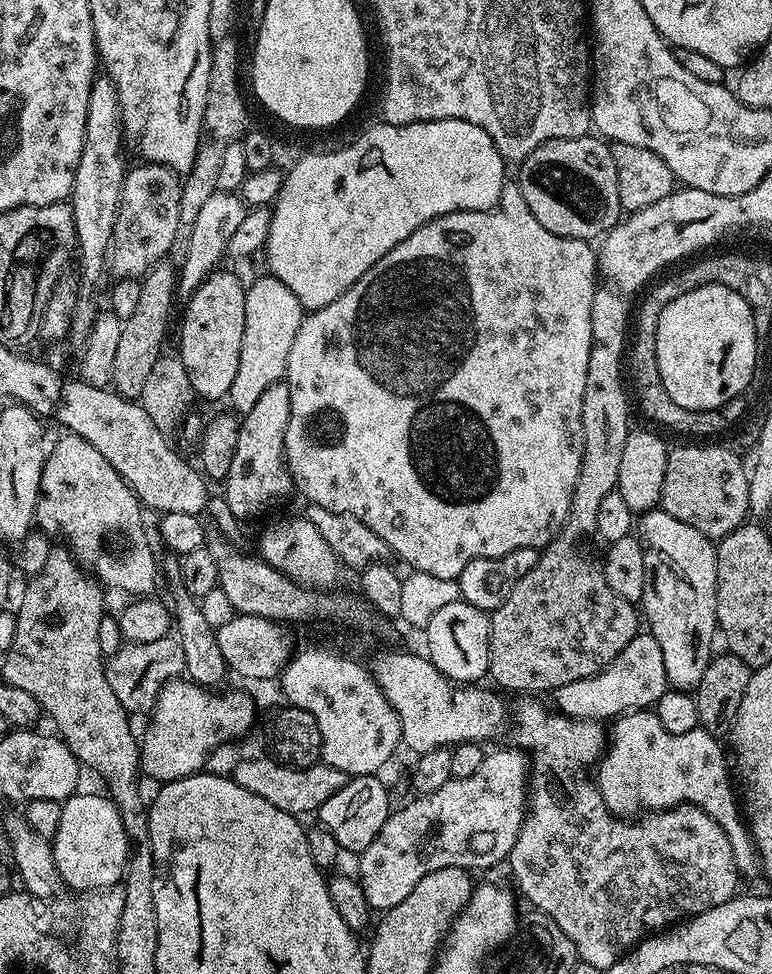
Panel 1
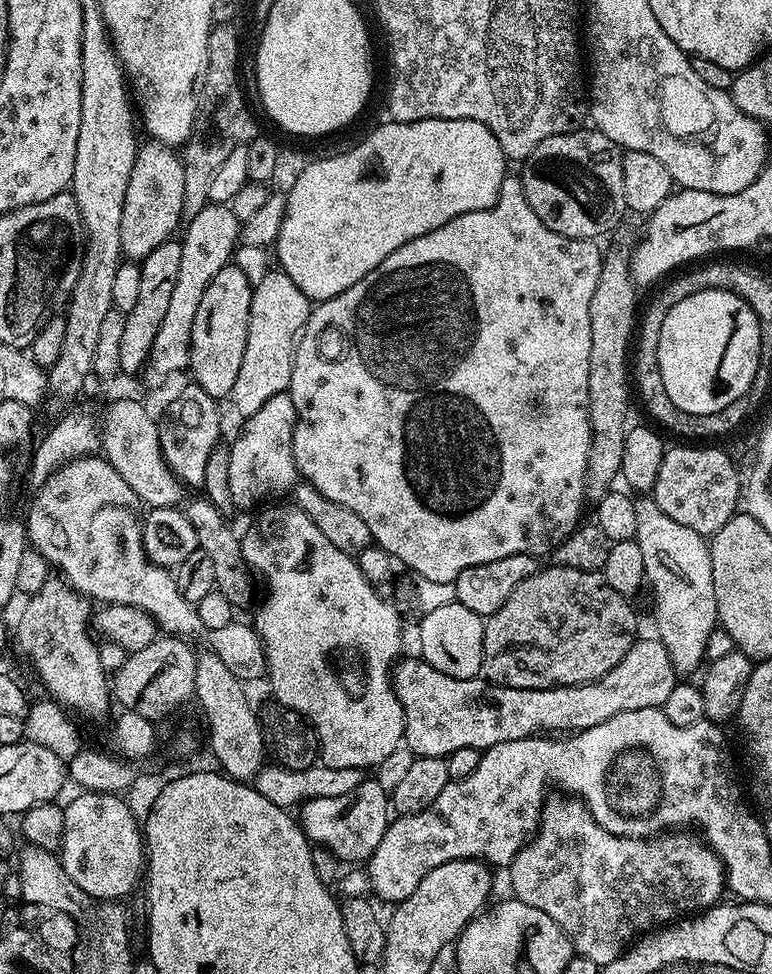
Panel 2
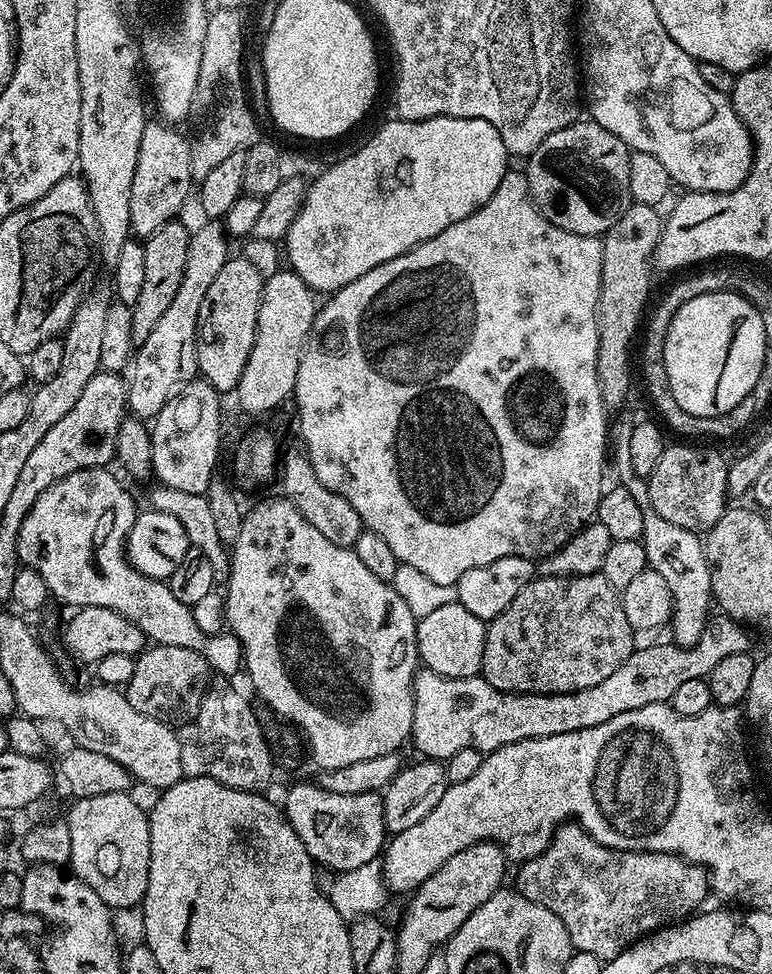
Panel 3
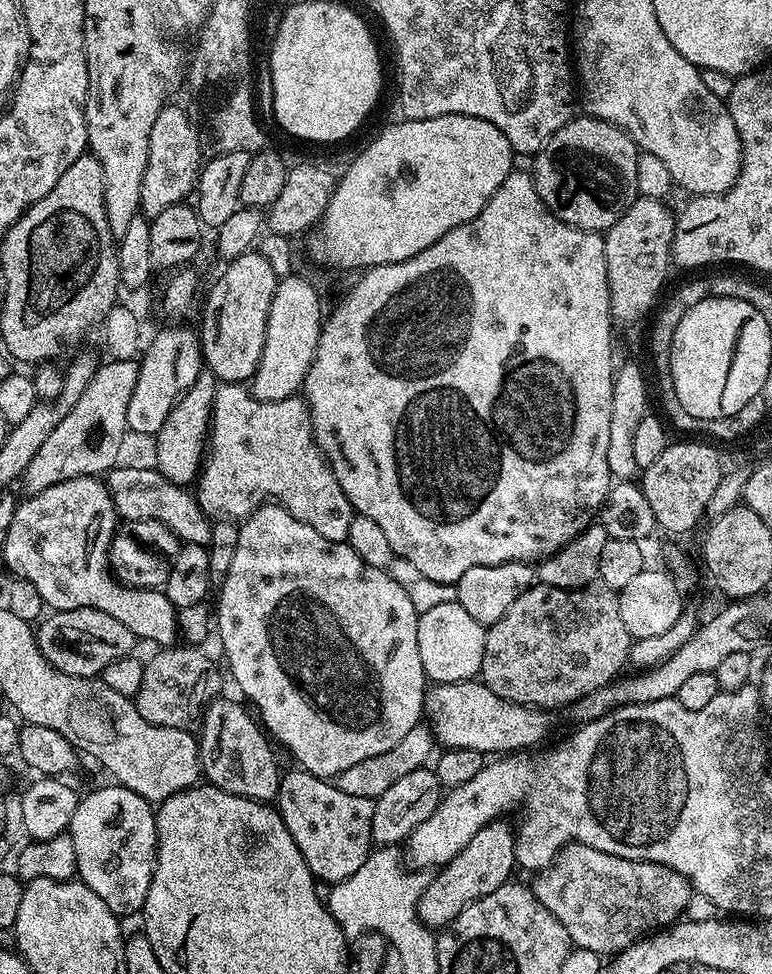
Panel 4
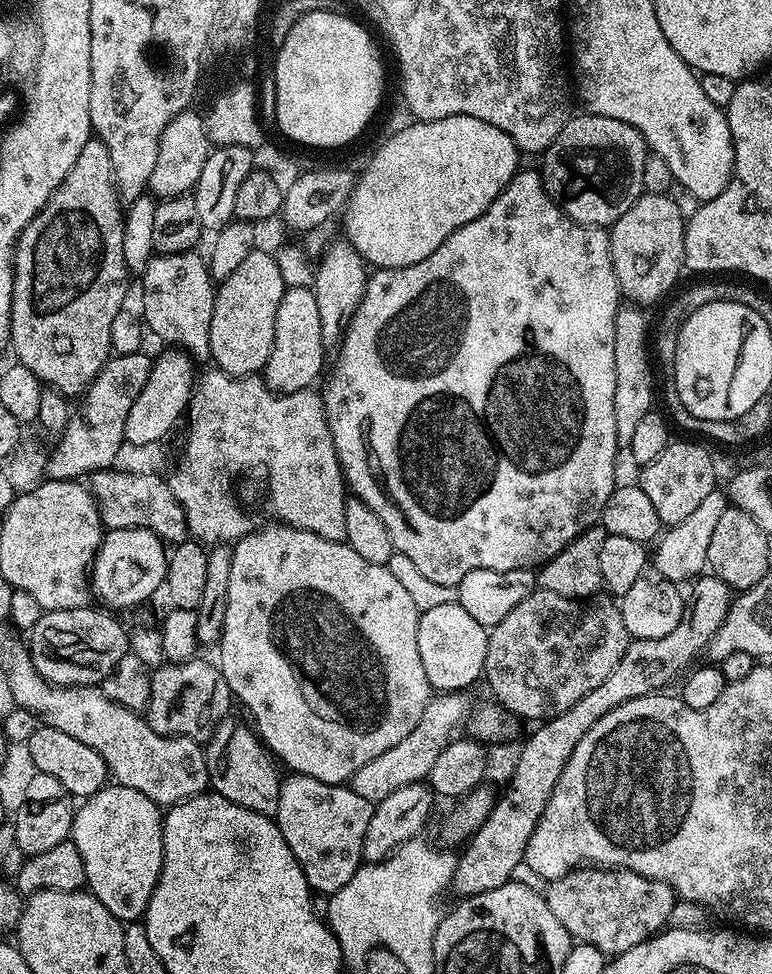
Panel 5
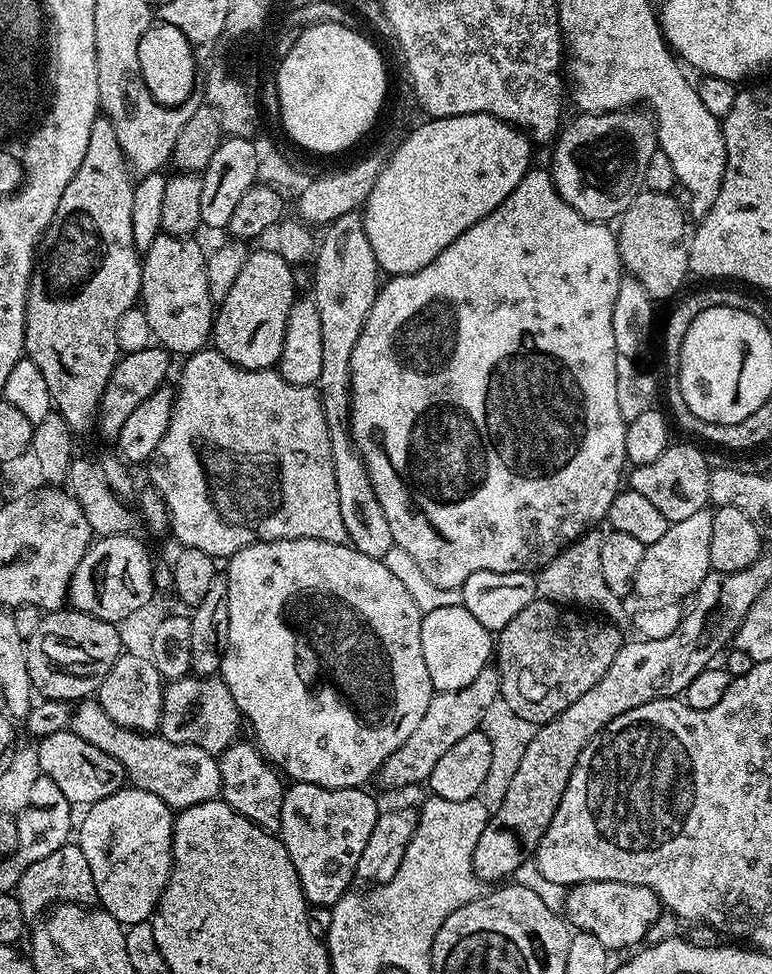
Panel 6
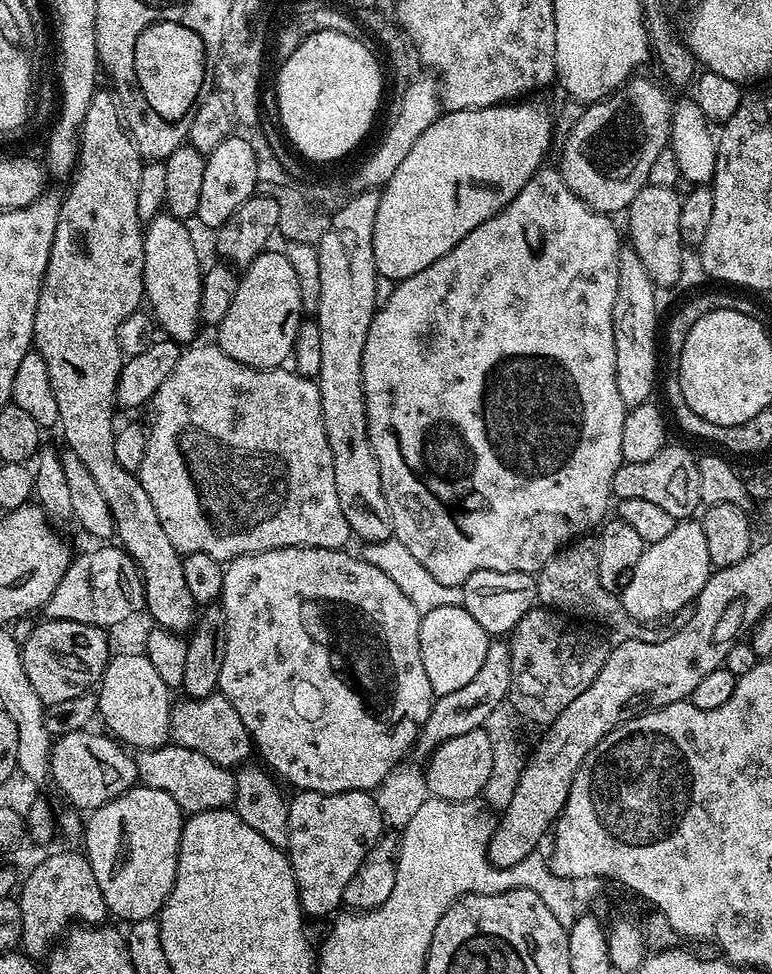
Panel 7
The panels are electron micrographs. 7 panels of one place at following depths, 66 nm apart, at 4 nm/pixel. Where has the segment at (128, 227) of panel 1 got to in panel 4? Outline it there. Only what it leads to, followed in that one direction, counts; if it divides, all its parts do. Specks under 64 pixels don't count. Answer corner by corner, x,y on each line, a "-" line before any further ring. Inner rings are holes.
166,106
154,118
154,127
150,129
150,154
146,154
146,174
142,174
142,198
140,199
140,210
143,215
151,218
162,214
166,206
183,204
193,195
198,179
198,173
202,167
202,145
200,134
196,130
195,123
187,111
180,108

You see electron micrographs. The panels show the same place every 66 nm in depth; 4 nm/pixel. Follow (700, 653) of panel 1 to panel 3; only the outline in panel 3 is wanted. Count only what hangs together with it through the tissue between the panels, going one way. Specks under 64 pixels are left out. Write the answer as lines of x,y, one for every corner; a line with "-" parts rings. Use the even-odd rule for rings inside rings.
620,420
610,428
610,468
616,471
619,487
630,490
630,495
642,506
642,526
644,534
642,543
646,550
648,568
657,571
666,582
672,595
672,616
670,629
671,639
682,648
692,648
702,638
708,626
710,613
708,607
713,607
712,587
710,586
710,566
706,562
704,545
701,537
690,530
682,530
682,526
674,526
674,522
666,522
666,518
658,515
658,510
650,506
648,497
648,482
639,476
630,459
630,434
633,421

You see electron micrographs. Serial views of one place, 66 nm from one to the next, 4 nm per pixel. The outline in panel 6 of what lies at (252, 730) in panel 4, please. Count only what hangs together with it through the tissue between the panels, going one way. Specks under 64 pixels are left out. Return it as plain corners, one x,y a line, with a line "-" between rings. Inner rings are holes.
252,742
234,743
226,751
219,753
218,761
221,770
220,791
225,802
238,810
238,814
250,818
250,822
254,822
258,827
273,834
279,833
286,784
281,773
265,759
259,747

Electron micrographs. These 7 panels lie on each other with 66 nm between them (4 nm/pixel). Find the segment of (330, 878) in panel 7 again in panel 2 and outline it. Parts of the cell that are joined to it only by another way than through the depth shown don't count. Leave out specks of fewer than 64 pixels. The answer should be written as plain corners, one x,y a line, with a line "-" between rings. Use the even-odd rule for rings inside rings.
365,778
350,794
342,798
314,798
302,805
298,819
313,845
330,850
342,862
360,860
367,862
378,850
382,834
386,834
390,823
390,792
378,781

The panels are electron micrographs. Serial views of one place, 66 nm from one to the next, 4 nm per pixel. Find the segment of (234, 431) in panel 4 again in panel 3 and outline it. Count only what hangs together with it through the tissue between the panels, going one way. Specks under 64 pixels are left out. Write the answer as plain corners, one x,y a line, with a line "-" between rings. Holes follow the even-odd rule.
302,450
296,452
285,451
282,456
282,475
279,477
283,495
292,501
301,514
314,526
314,530
319,530
324,537
330,538
334,546
355,549
360,533
365,531
364,523
360,520
358,510
346,502
338,494
326,490
326,486
318,480
318,474
314,474
314,466
310,466
307,454

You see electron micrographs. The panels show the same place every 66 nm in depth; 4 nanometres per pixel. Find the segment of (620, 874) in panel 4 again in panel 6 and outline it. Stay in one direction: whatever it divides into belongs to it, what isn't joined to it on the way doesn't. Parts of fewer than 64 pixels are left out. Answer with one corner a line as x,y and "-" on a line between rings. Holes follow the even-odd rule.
582,882
571,885
564,897
563,915
573,929
594,934
602,946
610,950
632,950
652,928
652,923
662,913
660,899
646,886
634,886
626,882

